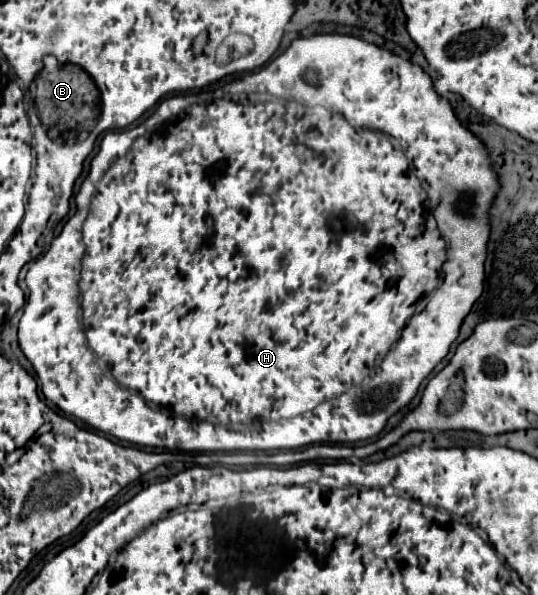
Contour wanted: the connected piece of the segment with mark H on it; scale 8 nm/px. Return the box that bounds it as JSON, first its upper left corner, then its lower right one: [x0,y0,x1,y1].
[19,34,499,452]

